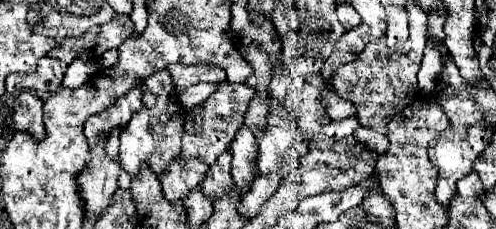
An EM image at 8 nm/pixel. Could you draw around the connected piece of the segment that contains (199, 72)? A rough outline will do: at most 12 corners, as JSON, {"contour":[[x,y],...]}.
{"contour":[[213,63],[169,65],[177,95],[195,83],[221,83],[225,71]]}

